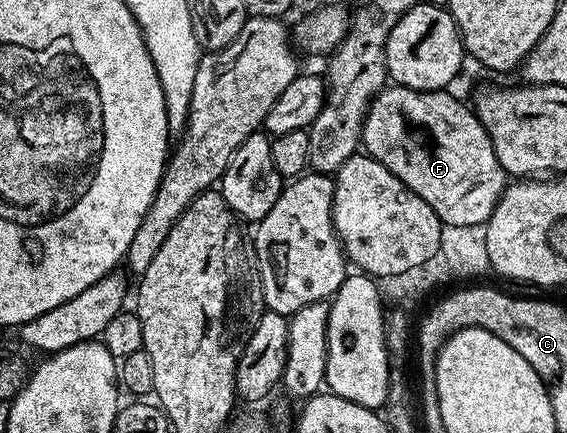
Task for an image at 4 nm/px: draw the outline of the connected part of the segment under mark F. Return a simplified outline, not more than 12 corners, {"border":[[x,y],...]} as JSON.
{"border":[[384,86],[365,154],[445,226],[486,224],[508,176],[441,91]]}

